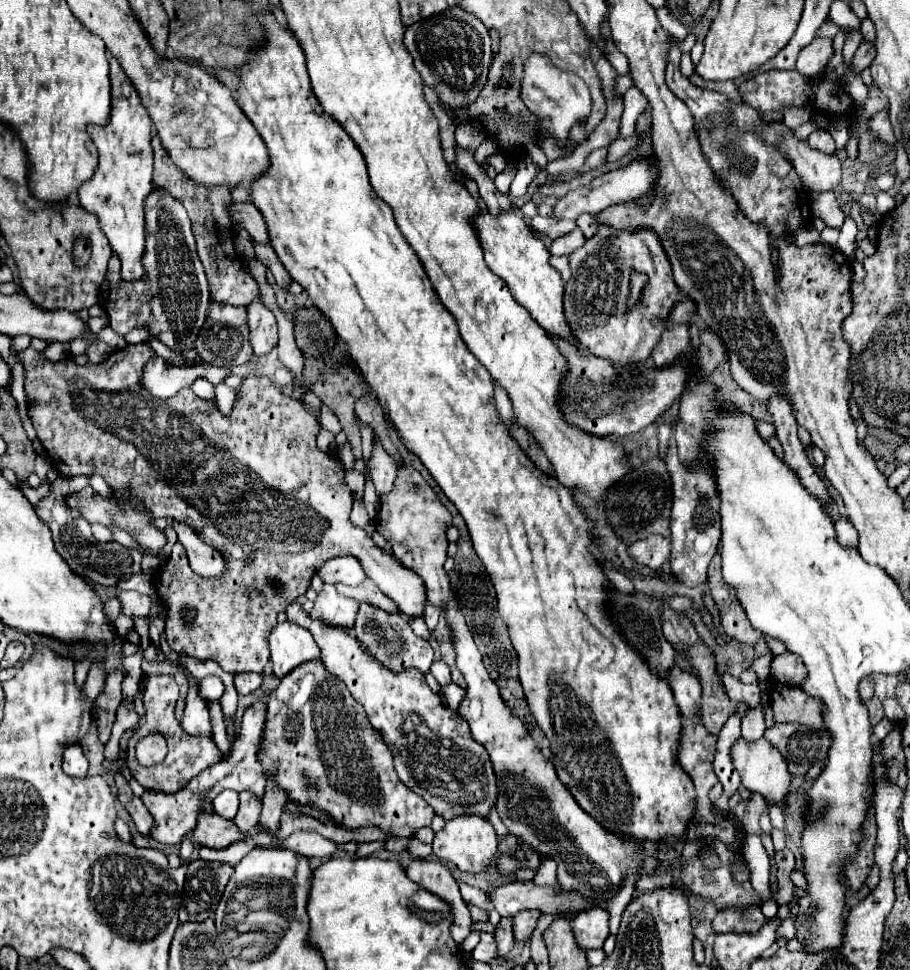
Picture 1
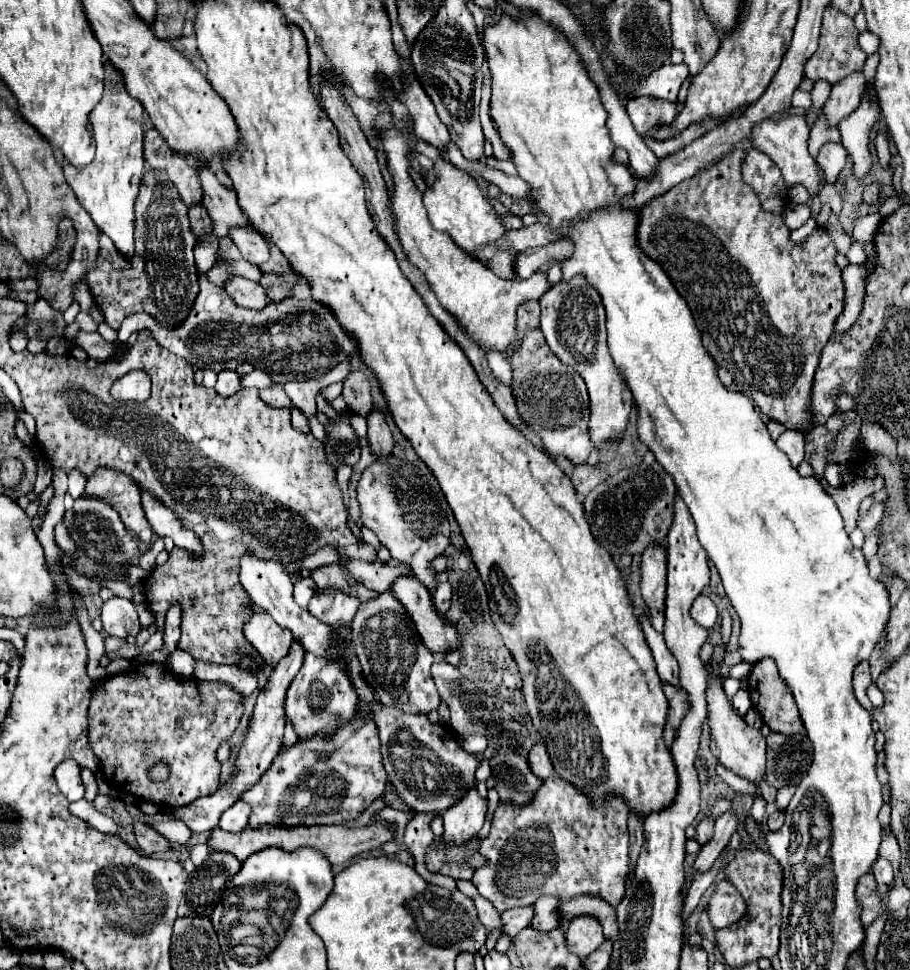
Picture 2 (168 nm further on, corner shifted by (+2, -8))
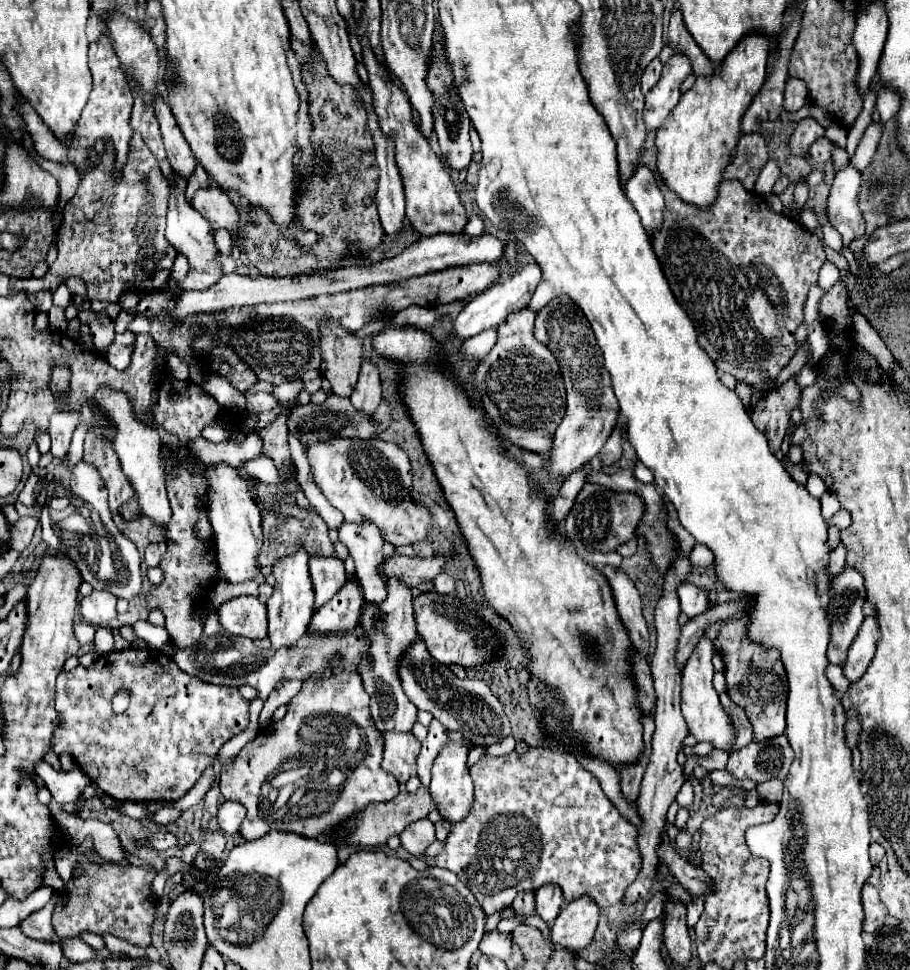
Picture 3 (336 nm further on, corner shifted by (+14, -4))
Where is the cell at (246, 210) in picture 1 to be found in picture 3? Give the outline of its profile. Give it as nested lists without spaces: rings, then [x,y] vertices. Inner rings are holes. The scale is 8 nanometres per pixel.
[[[163,97],[155,99],[155,117],[159,121],[161,127],[161,137],[163,137],[163,145],[167,151],[167,159],[173,167],[175,173],[181,173],[183,177],[191,177],[197,161],[189,149],[189,143],[185,141],[167,101]]]

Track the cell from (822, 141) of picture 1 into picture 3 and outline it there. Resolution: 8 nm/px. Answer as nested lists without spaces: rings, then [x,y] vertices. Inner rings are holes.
[[[821,137],[815,141],[815,145],[809,149],[813,163],[827,163],[831,159],[831,141],[827,137]]]

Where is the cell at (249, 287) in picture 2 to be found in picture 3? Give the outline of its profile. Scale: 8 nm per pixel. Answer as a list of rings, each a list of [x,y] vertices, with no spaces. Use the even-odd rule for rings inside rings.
[[[177,175],[175,183],[169,185],[171,193],[169,193],[169,211],[167,211],[167,229],[165,229],[165,237],[167,241],[173,245],[173,249],[177,253],[183,253],[189,263],[191,263],[191,271],[187,273],[187,277],[181,280],[169,278],[168,285],[163,291],[169,291],[175,287],[181,289],[205,289],[205,285],[213,285],[213,281],[217,281],[217,277],[223,277],[219,263],[215,261],[215,255],[219,253],[215,243],[213,243],[213,229],[211,225],[187,203],[185,199],[185,183],[187,179]]]

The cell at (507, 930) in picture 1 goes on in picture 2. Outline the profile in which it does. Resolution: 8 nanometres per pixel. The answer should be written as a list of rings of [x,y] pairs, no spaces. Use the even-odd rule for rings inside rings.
[[[519,907],[519,909],[509,909],[501,913],[501,923],[503,923],[503,933],[509,935],[511,939],[529,925],[533,919],[533,907]]]

